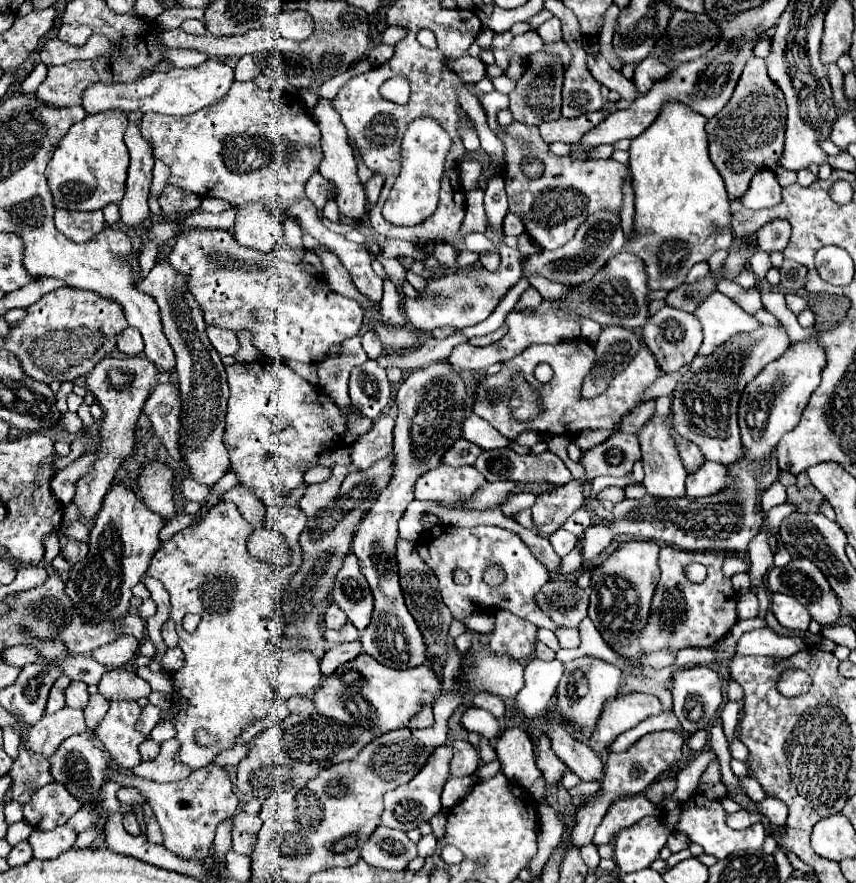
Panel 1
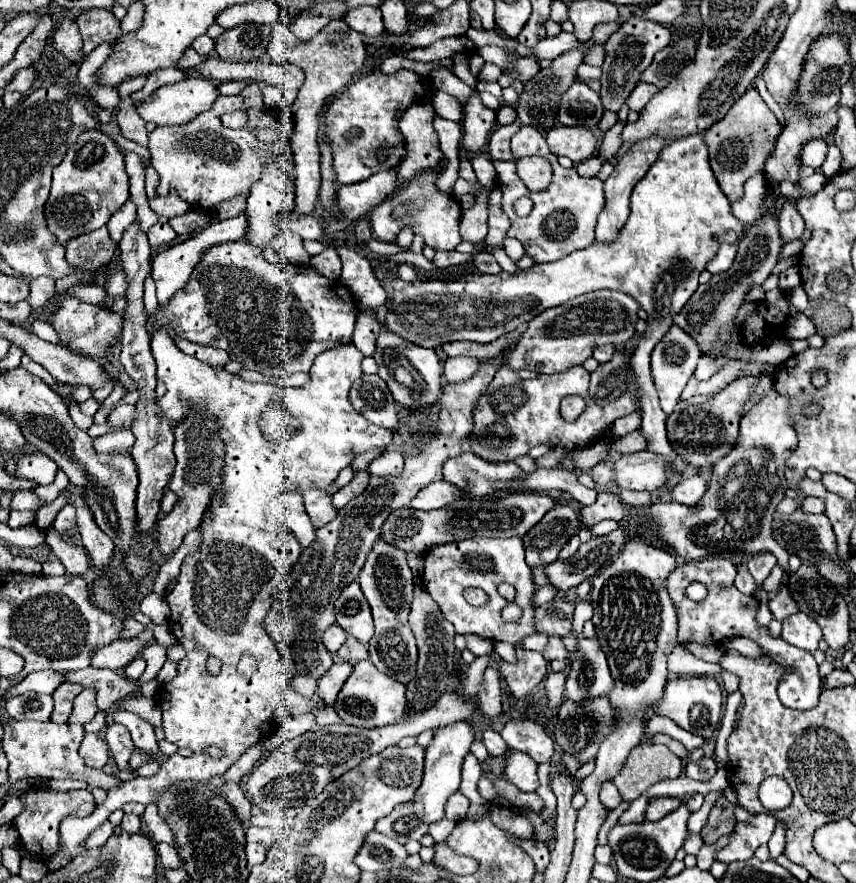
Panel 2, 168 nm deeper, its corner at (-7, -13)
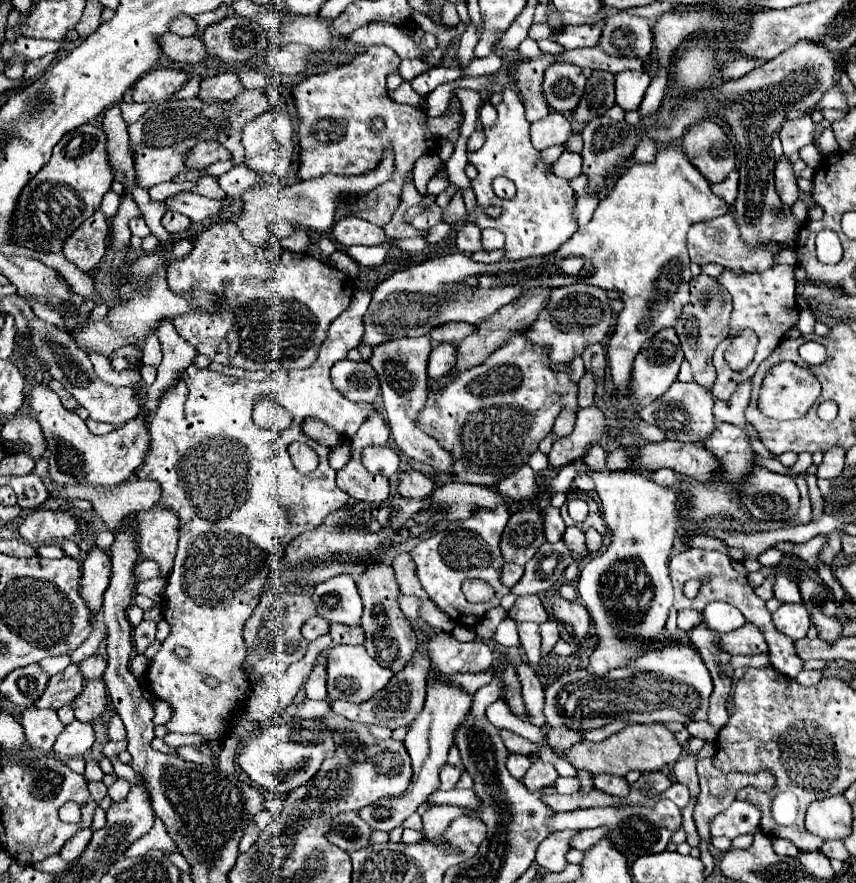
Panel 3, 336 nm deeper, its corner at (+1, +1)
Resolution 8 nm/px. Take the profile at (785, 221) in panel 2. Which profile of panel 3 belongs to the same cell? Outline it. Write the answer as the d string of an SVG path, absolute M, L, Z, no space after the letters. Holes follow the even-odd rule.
M786 156L778 158L774 174L776 174L776 192L778 192L780 200L792 206L800 196L798 186L796 186L796 176L792 170L792 162Z

